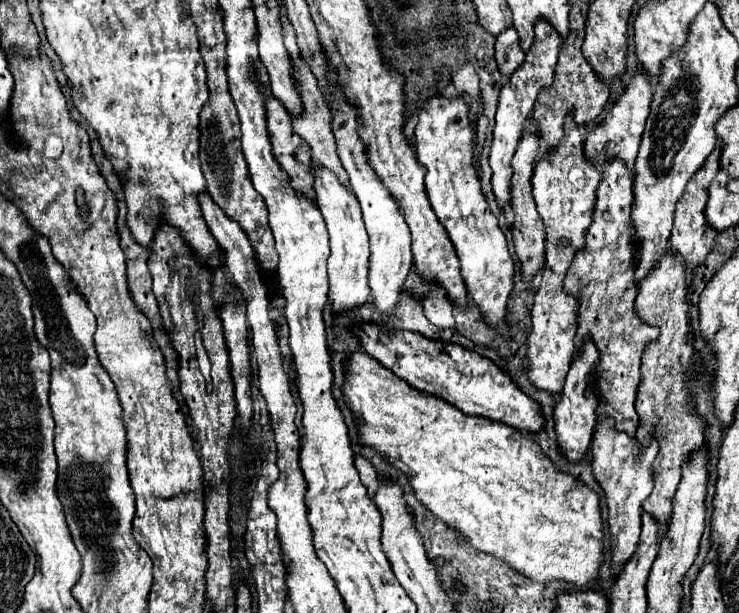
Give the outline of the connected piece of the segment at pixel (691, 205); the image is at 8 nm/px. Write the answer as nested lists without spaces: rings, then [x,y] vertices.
[[[715,146],[715,150],[707,156],[701,170],[691,178],[689,186],[685,188],[685,192],[679,198],[677,208],[675,208],[675,222],[673,222],[673,232],[671,232],[671,248],[673,248],[673,252],[681,252],[681,256],[685,258],[687,268],[691,268],[691,270],[695,270],[705,260],[705,256],[709,254],[709,250],[711,250],[711,246],[715,242],[715,236],[717,236],[717,230],[707,224],[705,206],[707,206],[707,198],[709,198],[707,188],[709,188],[711,180],[715,178],[717,170],[721,168],[719,166],[719,156],[717,156],[719,152],[721,152],[721,146]]]

